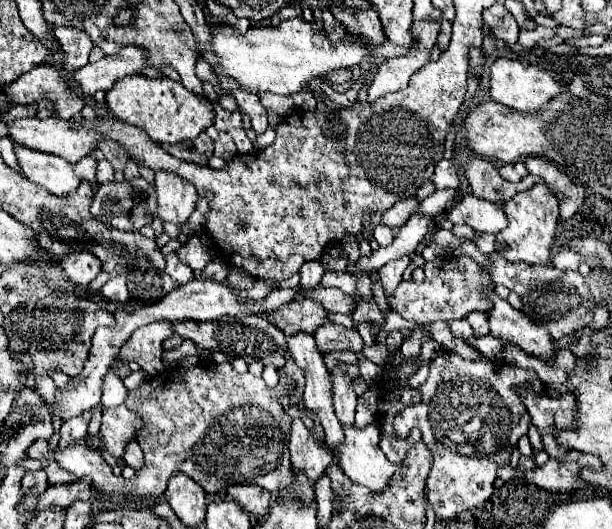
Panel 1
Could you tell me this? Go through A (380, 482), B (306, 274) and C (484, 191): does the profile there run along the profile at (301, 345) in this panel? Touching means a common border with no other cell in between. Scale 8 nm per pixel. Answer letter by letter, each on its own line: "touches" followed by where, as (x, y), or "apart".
A: touches (341, 441)
B: apart
C: apart

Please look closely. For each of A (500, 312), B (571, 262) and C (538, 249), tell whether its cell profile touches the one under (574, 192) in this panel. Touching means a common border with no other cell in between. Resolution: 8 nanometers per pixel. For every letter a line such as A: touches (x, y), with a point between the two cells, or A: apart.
A: apart
B: apart
C: touches (555, 198)

